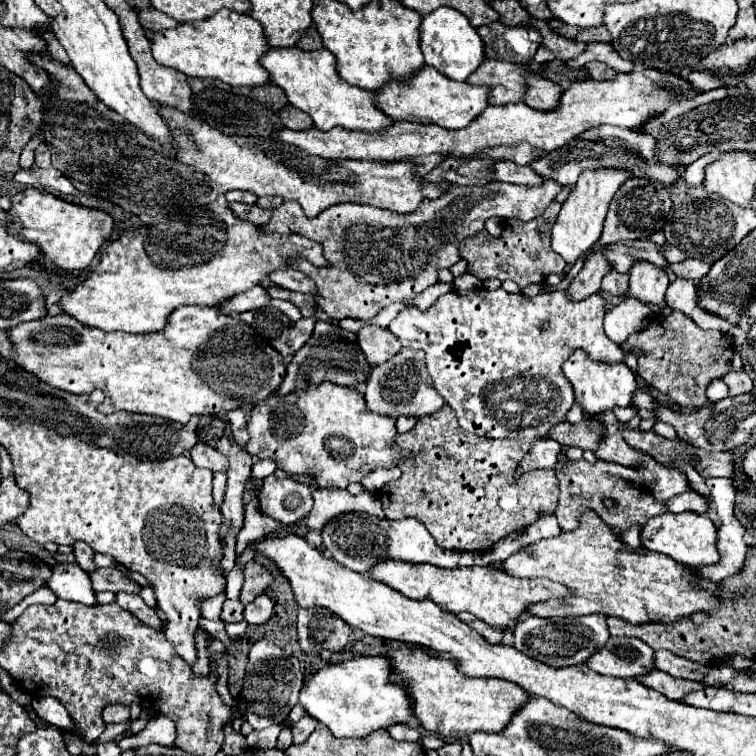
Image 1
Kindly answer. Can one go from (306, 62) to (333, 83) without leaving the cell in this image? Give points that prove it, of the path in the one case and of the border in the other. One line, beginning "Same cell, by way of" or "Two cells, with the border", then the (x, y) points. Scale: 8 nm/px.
Same cell, by way of (331, 83)

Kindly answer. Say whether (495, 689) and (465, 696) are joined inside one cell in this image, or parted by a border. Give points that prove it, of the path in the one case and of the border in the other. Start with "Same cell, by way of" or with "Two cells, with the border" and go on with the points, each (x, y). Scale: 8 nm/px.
Same cell, by way of (482, 695)

